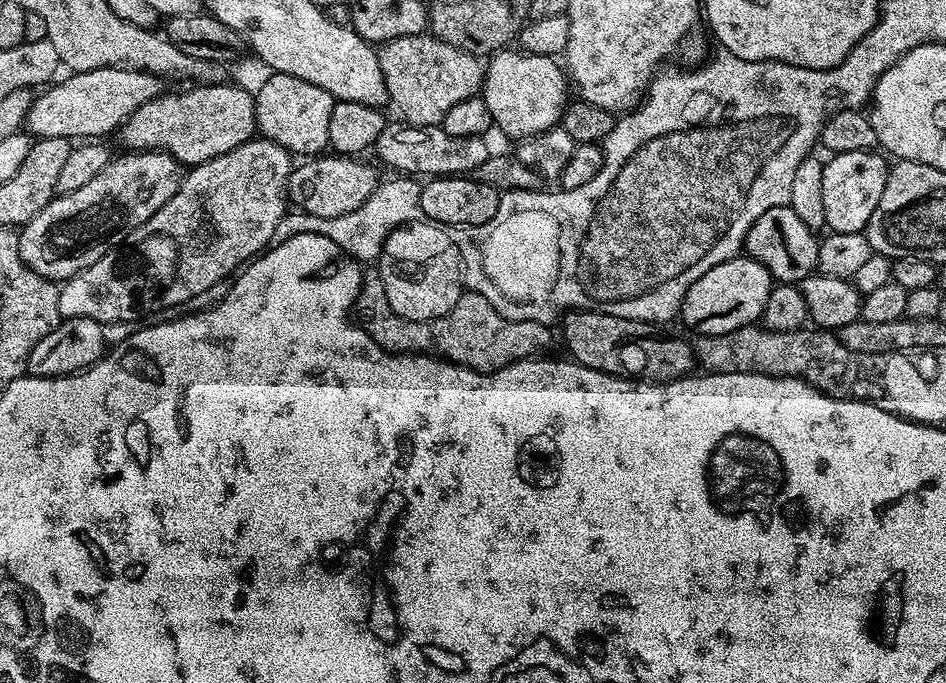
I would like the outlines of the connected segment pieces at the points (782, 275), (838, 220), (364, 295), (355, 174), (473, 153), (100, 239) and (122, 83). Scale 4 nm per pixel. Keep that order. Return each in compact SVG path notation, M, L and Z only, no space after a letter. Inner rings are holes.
M787 206L766 210L766 214L762 214L754 226L750 226L742 248L753 260L766 266L773 281L782 284L799 285L800 281L817 271L820 263L820 240L817 233Z
M854 150L852 153L833 155L822 170L822 206L826 206L825 225L833 232L863 232L870 222L870 214L874 214L874 206L878 206L878 198L882 198L889 167L889 161L876 150Z
M376 274L365 275L360 282L360 293L354 305L355 315L365 332L368 332L378 346L382 346L387 352L397 354L423 354L437 357L447 363L457 364L463 368L469 368L475 372L497 372L507 364L513 364L516 360L531 360L539 357L548 348L552 336L548 333L549 325L540 323L536 318L509 318L499 313L490 301L480 293L465 291L458 298L457 304L445 316L430 321L408 321L404 317L396 316L387 304L386 291L380 277Z
M321 154L305 159L292 169L288 180L287 195L297 209L314 218L338 218L358 210L366 198L375 190L378 183L376 172L364 161L364 158L341 156L339 154Z
M385 123L382 134L378 134L378 142L374 149L374 155L388 168L393 168L393 173L411 176L413 178L435 178L437 176L461 176L475 173L476 168L482 166L490 155L487 139L484 136L467 136L466 138L454 138L454 134L446 134L442 126L435 124L400 124Z
M128 150L123 154L125 156L117 155L113 158L106 170L101 170L87 186L82 186L65 196L53 196L49 204L29 224L19 229L20 257L27 268L46 280L66 281L74 274L86 270L86 266L98 262L98 258L105 256L113 246L123 245L135 228L142 226L154 214L158 214L158 210L162 210L162 206L166 206L166 202L174 198L186 175L185 165L176 161L169 152Z
M137 68L72 72L65 80L59 80L45 87L40 93L45 92L33 99L26 121L27 131L33 137L104 138L107 132L115 133L138 106L146 106L146 102L161 96L166 88L161 77L140 72Z

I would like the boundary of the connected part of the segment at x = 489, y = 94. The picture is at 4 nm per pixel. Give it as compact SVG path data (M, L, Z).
M523 50L512 51L495 53L487 61L482 95L493 125L497 129L500 127L512 142L519 142L561 123L561 116L570 100L570 84L565 69L553 57Z

